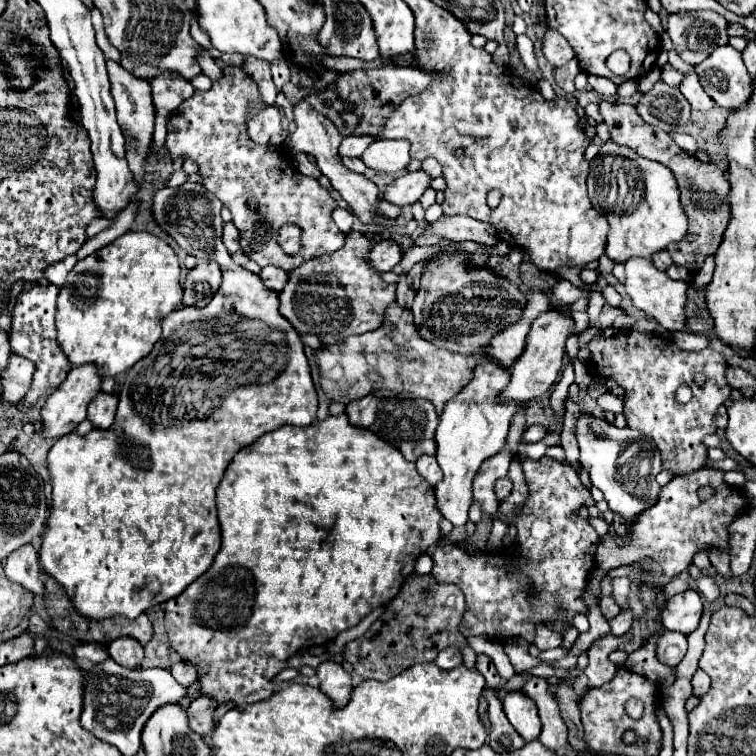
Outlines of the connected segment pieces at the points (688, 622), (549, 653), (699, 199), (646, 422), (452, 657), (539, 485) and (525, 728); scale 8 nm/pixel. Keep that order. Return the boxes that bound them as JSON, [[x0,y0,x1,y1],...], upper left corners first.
[[661,589,703,635],[539,647,567,663],[601,101,731,275],[589,331,731,475],[435,647,463,669],[431,457,599,643],[503,691,541,741]]

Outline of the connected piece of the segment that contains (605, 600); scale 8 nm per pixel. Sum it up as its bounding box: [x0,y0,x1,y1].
[599,595,621,619]

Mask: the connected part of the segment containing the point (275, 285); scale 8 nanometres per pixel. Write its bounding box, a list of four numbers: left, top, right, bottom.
[259,267,287,291]

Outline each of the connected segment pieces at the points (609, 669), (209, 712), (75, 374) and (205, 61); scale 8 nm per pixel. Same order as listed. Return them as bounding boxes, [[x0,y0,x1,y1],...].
[[585,633,631,689],[187,697,217,737],[41,365,101,439],[199,51,223,81]]

